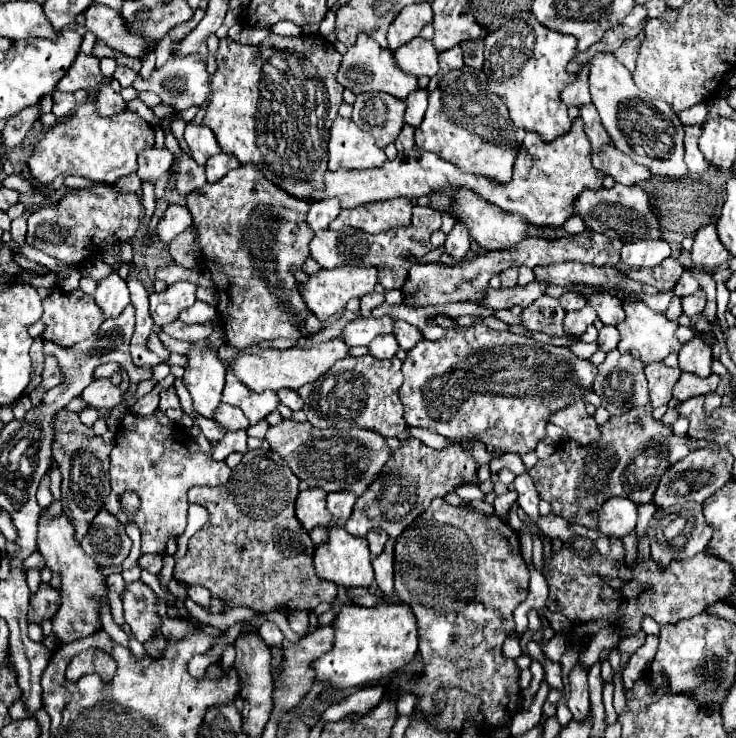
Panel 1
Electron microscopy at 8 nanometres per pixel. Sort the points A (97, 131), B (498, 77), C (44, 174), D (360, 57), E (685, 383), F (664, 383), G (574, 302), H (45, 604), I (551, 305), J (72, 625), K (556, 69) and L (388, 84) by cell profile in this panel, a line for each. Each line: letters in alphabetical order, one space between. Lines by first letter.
A C
B K
D L
E
F
G
H
I
J

